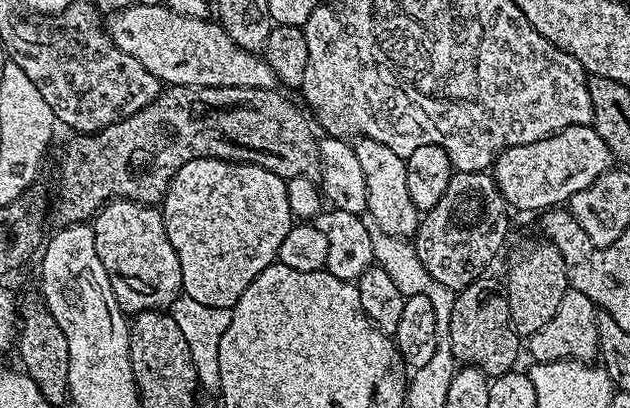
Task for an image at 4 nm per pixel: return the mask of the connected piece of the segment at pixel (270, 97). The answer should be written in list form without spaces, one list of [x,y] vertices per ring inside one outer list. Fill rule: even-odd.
[[[166,86],[158,98],[152,100],[152,104],[148,104],[140,112],[128,114],[116,124],[112,124],[103,130],[97,130],[94,134],[78,134],[74,136],[74,139],[67,144],[66,151],[62,154],[62,167],[58,170],[58,199],[55,202],[53,199],[52,202],[53,213],[55,210],[58,215],[55,218],[53,215],[53,225],[61,228],[63,226],[89,223],[107,202],[121,200],[124,202],[138,202],[141,206],[154,206],[161,203],[162,199],[166,197],[170,182],[176,176],[176,172],[180,172],[180,168],[184,164],[188,164],[188,160],[196,160],[197,158],[219,158],[225,162],[246,162],[249,166],[262,166],[265,170],[276,172],[281,178],[285,179],[295,178],[301,174],[309,175],[311,172],[317,171],[320,166],[318,160],[319,139],[317,137],[314,138],[315,127],[312,125],[307,111],[301,105],[298,107],[292,99],[285,98],[281,92],[283,93],[278,88],[257,90],[256,88],[228,88],[227,86]]]

